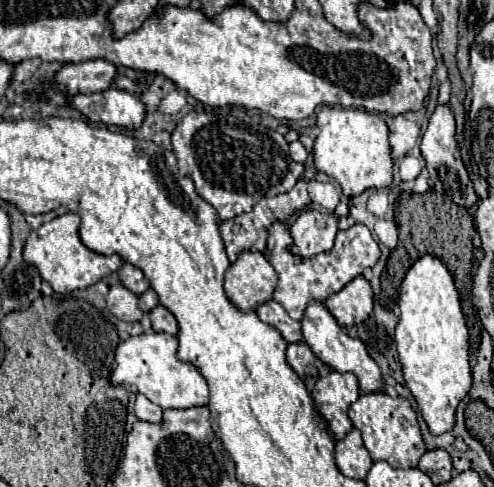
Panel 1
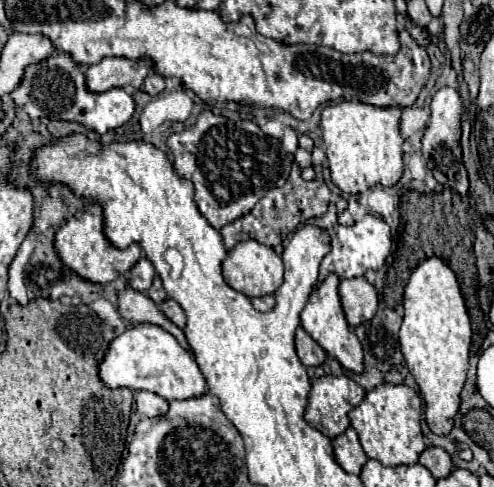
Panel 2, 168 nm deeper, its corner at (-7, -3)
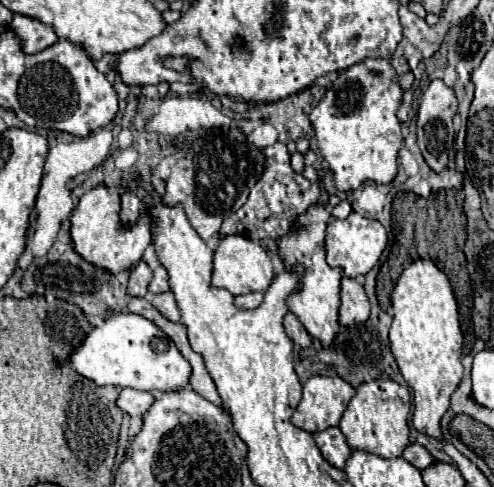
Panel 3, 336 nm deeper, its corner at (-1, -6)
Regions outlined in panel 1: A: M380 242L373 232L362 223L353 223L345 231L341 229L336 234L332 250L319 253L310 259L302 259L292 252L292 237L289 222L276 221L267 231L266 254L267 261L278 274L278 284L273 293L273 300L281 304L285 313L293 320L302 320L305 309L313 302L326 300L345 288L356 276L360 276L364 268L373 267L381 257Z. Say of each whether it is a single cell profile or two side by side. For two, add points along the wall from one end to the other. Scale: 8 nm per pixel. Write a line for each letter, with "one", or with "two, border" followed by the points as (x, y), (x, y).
A: one

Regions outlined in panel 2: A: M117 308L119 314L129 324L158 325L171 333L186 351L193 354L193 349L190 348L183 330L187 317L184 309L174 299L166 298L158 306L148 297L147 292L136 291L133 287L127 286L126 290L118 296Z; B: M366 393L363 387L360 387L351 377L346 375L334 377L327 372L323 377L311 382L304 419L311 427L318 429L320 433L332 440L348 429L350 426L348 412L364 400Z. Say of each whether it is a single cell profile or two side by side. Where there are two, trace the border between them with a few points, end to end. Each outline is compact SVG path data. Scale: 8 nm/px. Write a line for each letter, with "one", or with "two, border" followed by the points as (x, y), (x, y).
A: two, border (159, 306), (170, 319), (182, 330)
B: one

